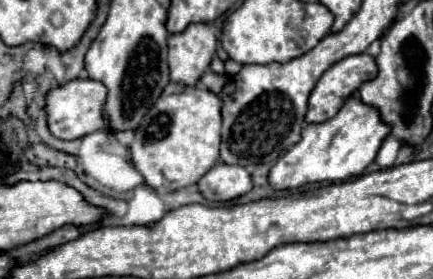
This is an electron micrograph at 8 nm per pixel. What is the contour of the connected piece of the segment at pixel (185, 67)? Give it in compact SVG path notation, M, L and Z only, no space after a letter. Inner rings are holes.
M191 23L181 33L169 35L171 81L195 85L209 69L217 37L207 23Z

